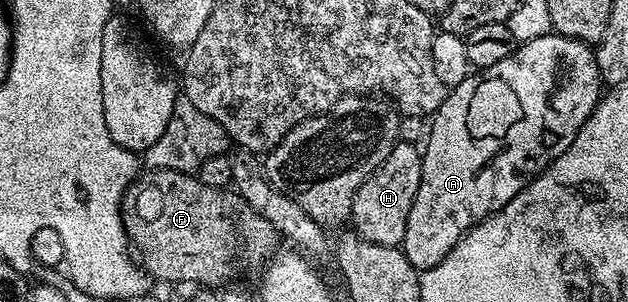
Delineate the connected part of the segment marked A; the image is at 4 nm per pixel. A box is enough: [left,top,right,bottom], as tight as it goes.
[400,32,602,272]

